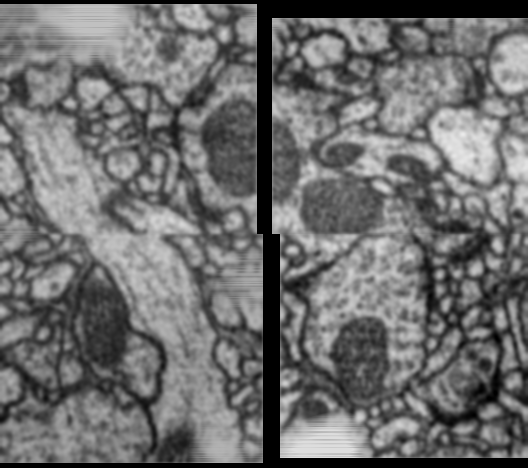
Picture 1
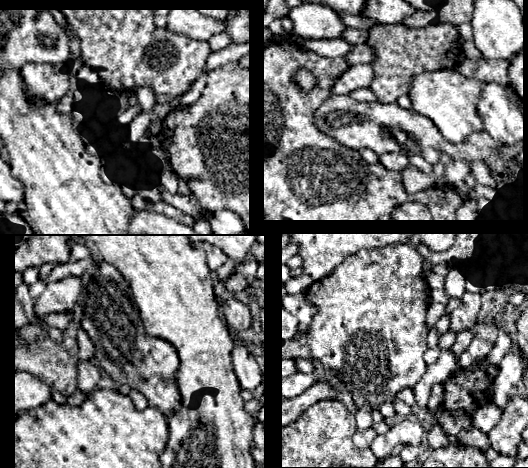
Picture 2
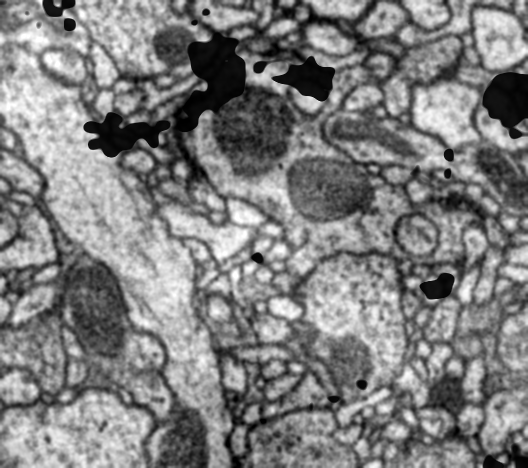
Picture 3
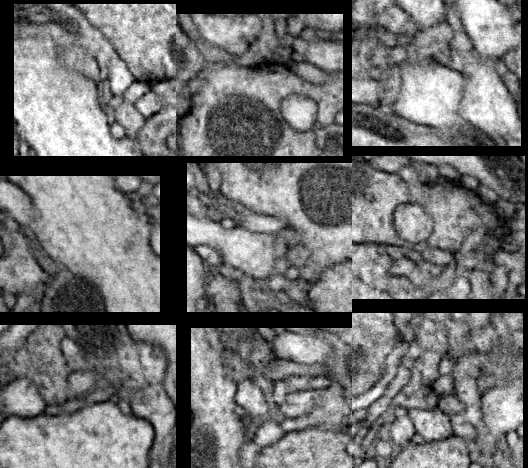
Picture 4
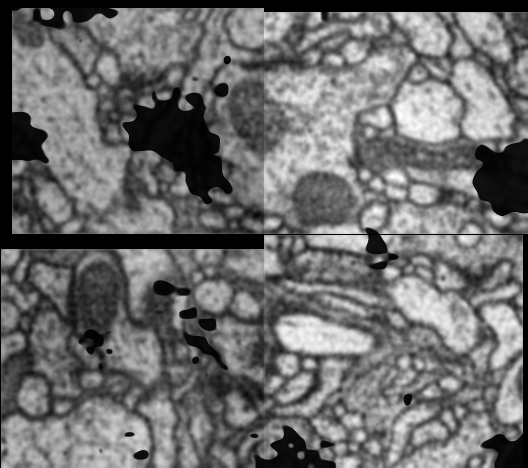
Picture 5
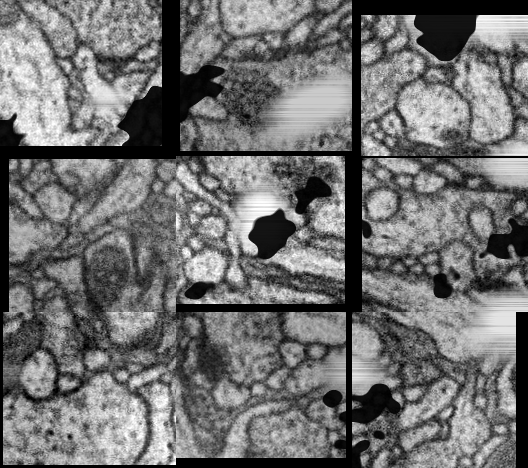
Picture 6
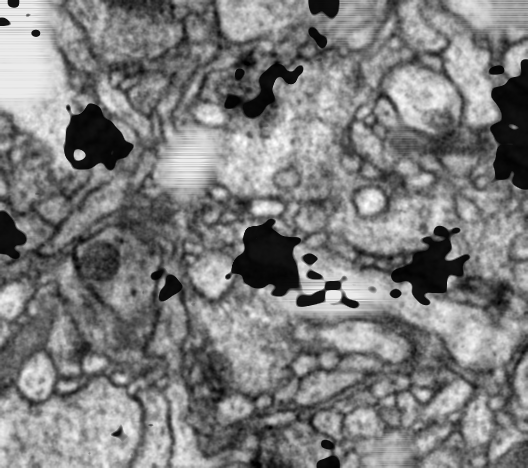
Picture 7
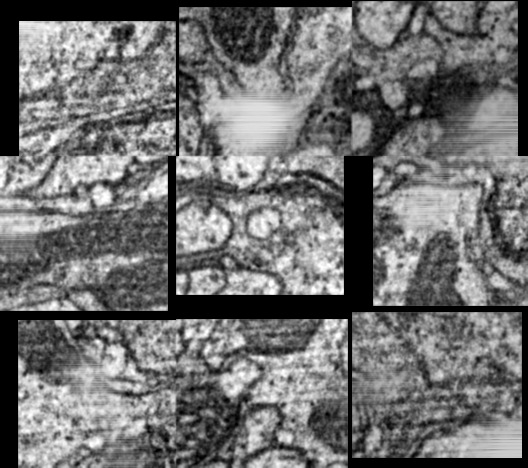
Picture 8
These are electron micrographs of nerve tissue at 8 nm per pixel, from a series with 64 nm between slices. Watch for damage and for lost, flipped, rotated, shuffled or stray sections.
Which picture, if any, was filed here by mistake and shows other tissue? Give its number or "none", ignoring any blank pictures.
8

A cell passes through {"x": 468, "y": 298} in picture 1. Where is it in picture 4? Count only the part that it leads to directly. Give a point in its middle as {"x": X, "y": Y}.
{"x": 430, "y": 325}

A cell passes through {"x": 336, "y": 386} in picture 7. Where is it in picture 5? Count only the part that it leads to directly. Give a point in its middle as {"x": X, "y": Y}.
{"x": 298, "y": 388}

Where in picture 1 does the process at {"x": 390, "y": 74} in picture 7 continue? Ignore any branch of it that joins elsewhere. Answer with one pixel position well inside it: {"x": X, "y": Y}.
{"x": 468, "y": 139}

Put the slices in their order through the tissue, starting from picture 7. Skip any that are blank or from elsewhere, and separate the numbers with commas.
7, 6, 5, 4, 3, 2, 1

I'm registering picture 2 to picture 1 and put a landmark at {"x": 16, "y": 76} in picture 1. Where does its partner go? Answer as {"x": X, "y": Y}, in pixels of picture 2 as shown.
{"x": 7, "y": 81}

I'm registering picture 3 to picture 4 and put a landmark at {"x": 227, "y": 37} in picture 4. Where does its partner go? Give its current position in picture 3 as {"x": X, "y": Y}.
{"x": 236, "y": 23}

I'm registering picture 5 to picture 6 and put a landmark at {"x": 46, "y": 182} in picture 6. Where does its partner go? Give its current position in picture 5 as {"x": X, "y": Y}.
{"x": 49, "y": 186}

